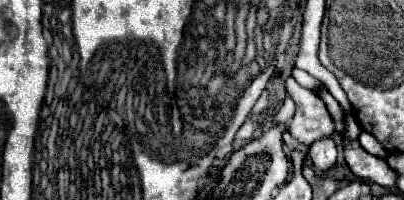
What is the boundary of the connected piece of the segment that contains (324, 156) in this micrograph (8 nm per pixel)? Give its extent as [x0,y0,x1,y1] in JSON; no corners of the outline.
[310,138,338,172]

